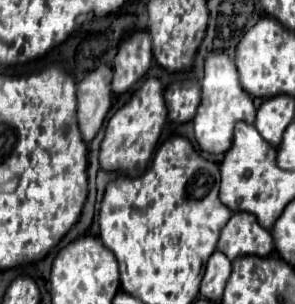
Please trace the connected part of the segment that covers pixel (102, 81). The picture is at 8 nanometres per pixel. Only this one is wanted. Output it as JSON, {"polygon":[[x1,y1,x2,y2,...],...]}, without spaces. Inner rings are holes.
{"polygon":[[107,64,91,70,77,86,77,122,85,142,91,142,111,108,113,70]]}

